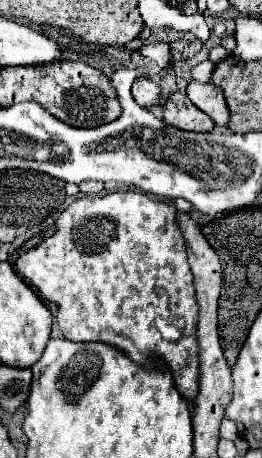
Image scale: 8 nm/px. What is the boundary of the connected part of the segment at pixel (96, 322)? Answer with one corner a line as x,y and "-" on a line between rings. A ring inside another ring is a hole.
114,192
106,196
82,196
74,200
56,220
56,234
40,246
24,252
16,260
16,272
26,278
44,300
58,306
56,320
66,340
72,342
102,342
124,350
124,354
142,368
162,364
170,370
174,384
184,400
194,402
200,390
200,354
198,354
198,300
194,278
186,260
182,232
176,226
176,208
156,202
142,192
-
156,316
182,316
186,320
178,342
162,340
154,326

